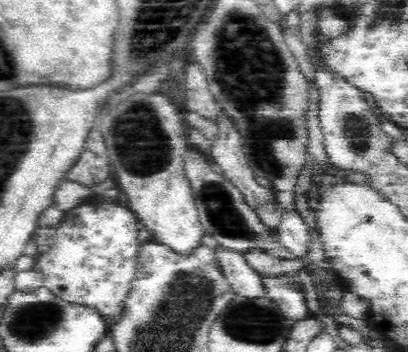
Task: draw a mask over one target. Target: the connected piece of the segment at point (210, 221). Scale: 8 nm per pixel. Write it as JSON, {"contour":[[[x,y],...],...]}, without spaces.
{"contour":[[[188,146],[186,153],[185,177],[190,183],[198,220],[206,236],[216,240],[221,248],[238,254],[265,252],[274,258],[293,259],[292,254],[282,245],[277,227],[264,223],[264,219],[246,202],[242,191],[232,181],[213,172],[211,162],[195,148]]]}

